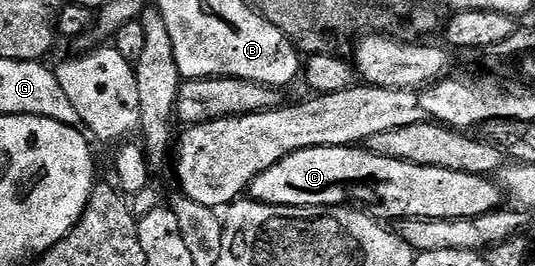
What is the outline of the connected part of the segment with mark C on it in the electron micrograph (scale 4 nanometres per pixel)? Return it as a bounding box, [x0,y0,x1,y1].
[247,146,503,220]

